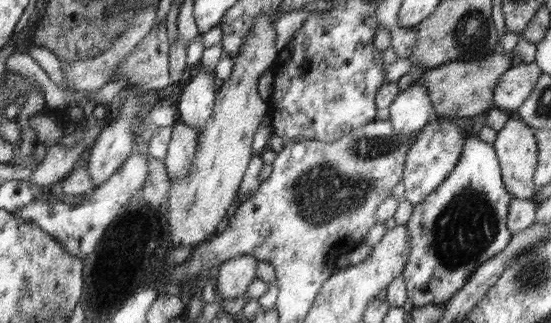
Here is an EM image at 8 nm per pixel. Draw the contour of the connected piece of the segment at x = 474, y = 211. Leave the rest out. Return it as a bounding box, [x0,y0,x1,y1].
[401,133,513,307]

